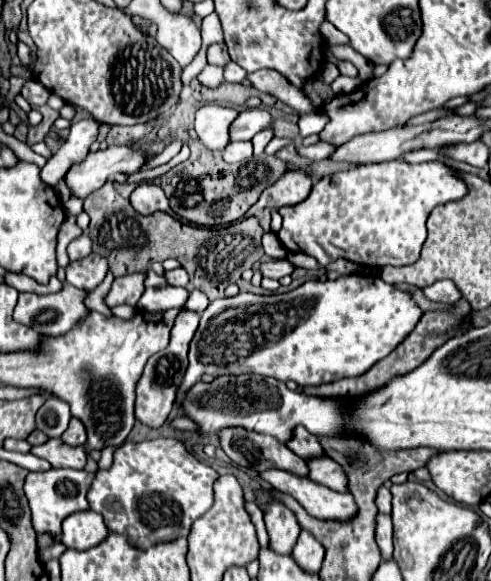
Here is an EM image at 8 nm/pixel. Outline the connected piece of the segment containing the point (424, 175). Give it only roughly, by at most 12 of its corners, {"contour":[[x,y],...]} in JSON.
{"contour":[[440,161],[358,165],[278,209],[288,251],[420,257],[466,183]]}

